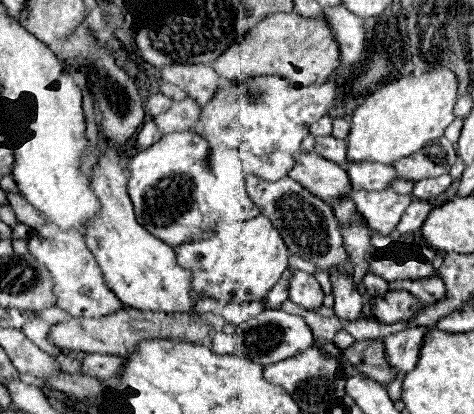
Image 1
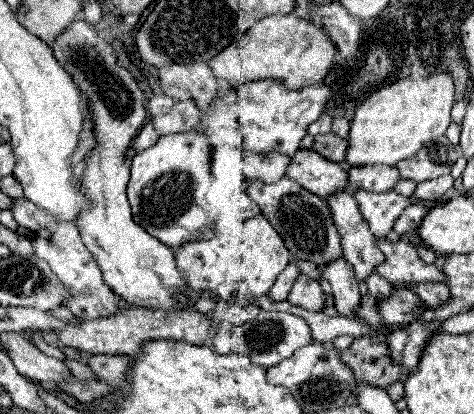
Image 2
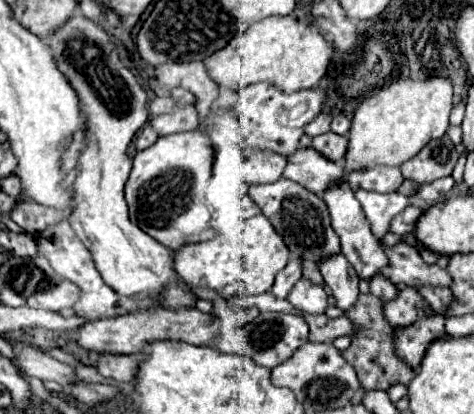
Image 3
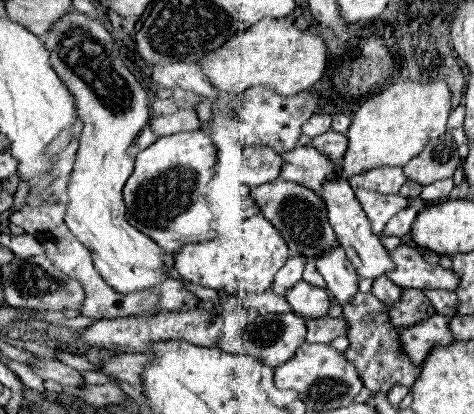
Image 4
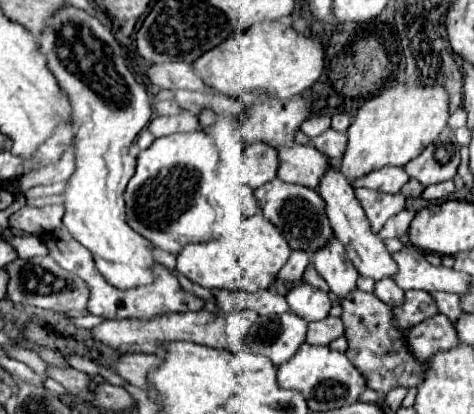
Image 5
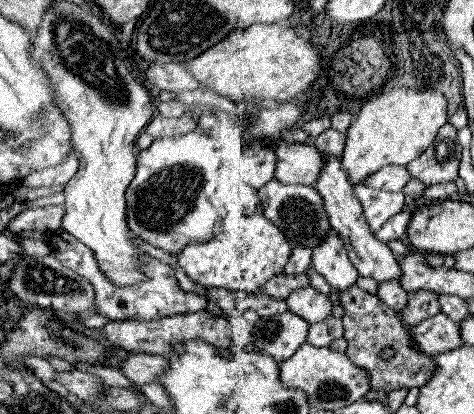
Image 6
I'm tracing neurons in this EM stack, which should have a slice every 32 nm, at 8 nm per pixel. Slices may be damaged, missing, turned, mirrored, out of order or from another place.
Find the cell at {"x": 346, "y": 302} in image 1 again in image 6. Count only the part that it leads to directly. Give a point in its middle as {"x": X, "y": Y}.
{"x": 330, "y": 259}

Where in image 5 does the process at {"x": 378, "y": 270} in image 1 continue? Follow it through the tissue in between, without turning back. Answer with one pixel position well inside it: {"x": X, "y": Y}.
{"x": 414, "y": 274}

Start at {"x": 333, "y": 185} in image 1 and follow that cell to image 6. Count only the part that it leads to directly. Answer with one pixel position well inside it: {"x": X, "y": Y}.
{"x": 298, "y": 164}

